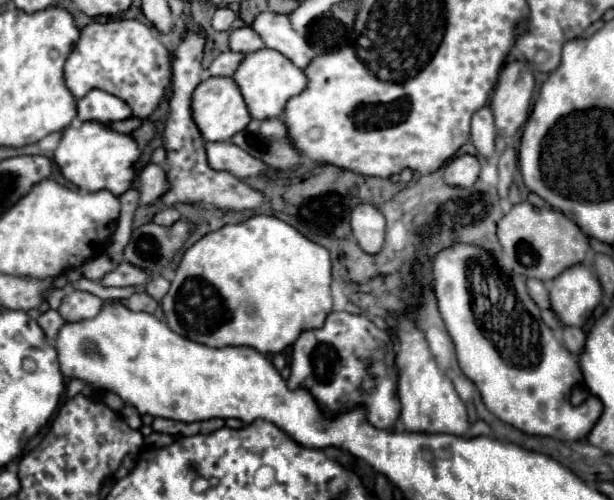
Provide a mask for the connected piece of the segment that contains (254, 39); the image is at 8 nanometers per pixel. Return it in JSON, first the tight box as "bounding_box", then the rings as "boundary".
{"bounding_box":[230,27,264,53],"boundary":[[[242,27],[230,33],[230,49],[236,53],[252,53],[252,51],[264,49],[264,41],[254,29]]]}

